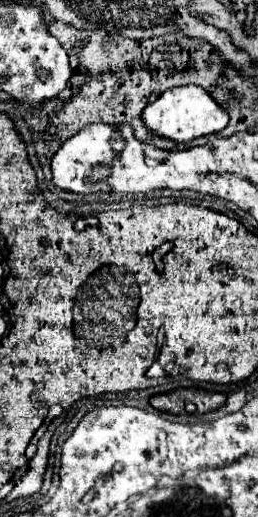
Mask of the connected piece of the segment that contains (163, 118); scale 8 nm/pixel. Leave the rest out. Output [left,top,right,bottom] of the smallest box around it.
[141,85,229,143]

